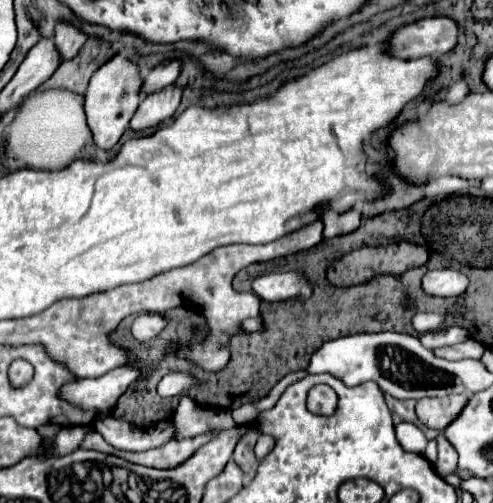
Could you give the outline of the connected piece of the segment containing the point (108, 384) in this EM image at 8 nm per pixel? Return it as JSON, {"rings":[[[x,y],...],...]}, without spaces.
{"rings":[[[139,364],[115,368],[105,376],[83,378],[63,386],[61,398],[81,408],[91,408],[97,410],[99,414],[109,414],[115,408],[119,396],[141,376],[143,376],[143,368]]]}

